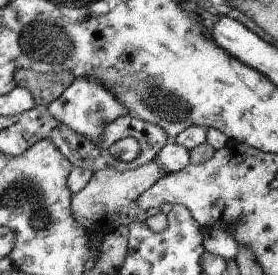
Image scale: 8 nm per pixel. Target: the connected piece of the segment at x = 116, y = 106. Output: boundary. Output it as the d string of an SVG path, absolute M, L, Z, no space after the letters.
M75 79L75 81L71 83L71 87L69 87L57 101L53 101L53 103L49 105L49 113L51 113L57 121L61 121L61 123L65 123L67 127L71 127L73 131L77 131L77 133L85 135L87 139L91 139L93 143L99 143L99 141L101 141L101 137L103 137L103 127L105 127L107 123L115 121L117 117L127 115L125 107L123 107L105 87L101 87L101 83L89 81L89 79Z

